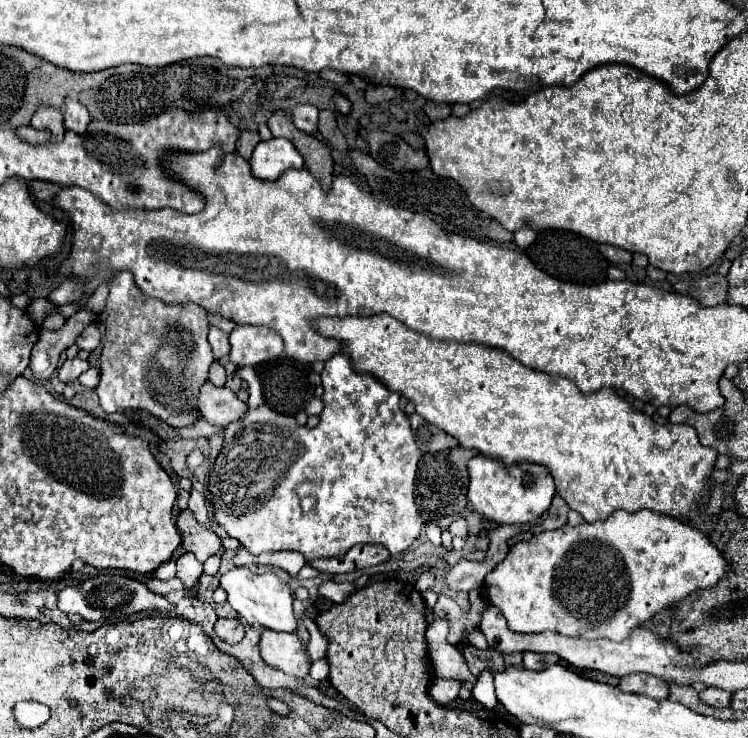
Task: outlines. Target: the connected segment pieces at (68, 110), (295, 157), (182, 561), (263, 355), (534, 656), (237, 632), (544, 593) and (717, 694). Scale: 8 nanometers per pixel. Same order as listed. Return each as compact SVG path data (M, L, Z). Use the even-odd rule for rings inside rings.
M68 97L66 99L66 105L64 105L62 113L64 113L64 125L66 125L66 129L70 129L74 133L84 133L84 129L92 121L88 109L76 97Z
M272 137L256 145L250 165L258 179L278 179L288 169L302 169L304 159L288 139Z
M186 551L186 553L176 561L176 565L178 565L178 577L184 581L186 589L190 589L190 587L198 581L198 577L200 577L200 573L202 573L202 563L196 561L196 557L192 557L192 553Z
M238 325L230 333L230 347L230 361L238 367L256 367L284 353L282 339L274 329L254 325Z
M522 653L522 663L528 670L542 671L548 667L548 665L556 665L560 663L560 657L552 655L552 653Z
M218 619L216 625L214 625L214 633L222 641L226 641L230 645L236 645L244 637L244 627L242 627L242 623L238 619Z
M614 511L606 521L596 521L596 523L582 523L578 527L572 527L572 525L564 525L556 531L544 531L544 533L538 533L534 535L530 541L522 541L522 543L516 543L506 559L496 565L488 575L486 575L486 581L484 581L484 589L486 589L486 597L488 601L498 607L498 611L506 617L506 623L512 631L516 633L544 633L544 631L556 631L556 633L564 633L568 637L584 637L584 639L612 639L612 641L624 641L626 637L630 637L630 633L640 627L642 623L646 623L648 619L652 619L656 613L664 611L664 609L670 609L672 605L676 605L678 601L686 599L690 593L694 591L700 591L700 589L712 589L726 573L730 571L728 567L728 561L724 559L724 555L710 543L710 539L670 517L670 515L664 515L664 513L652 513L652 511L636 511L636 513L628 513L628 511Z
M708 687L708 689L700 691L700 699L710 707L728 707L730 705L730 697L732 697L732 693L716 689L716 687Z

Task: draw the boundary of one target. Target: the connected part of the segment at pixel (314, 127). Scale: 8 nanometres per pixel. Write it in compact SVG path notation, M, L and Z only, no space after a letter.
M296 105L292 109L292 121L300 131L304 131L308 135L314 135L314 137L320 137L318 109L314 105Z

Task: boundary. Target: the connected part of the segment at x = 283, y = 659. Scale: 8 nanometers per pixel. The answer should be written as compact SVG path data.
M264 629L260 635L260 653L266 665L292 677L306 677L310 661L296 633L278 633Z

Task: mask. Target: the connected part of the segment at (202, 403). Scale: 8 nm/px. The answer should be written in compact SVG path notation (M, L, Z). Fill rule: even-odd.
M206 383L198 395L198 407L202 417L220 427L226 429L232 421L240 421L244 417L244 411L248 411L248 405L236 397L230 389L214 387L212 383Z

